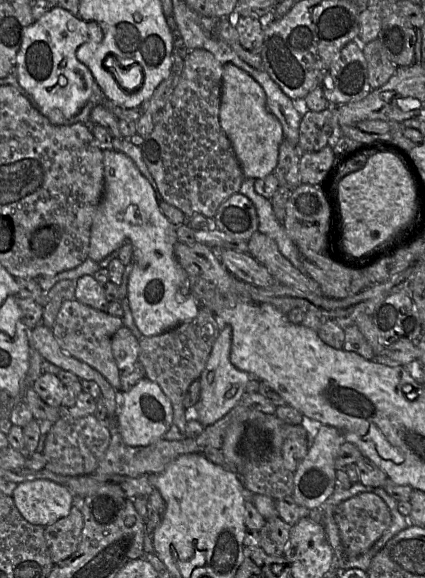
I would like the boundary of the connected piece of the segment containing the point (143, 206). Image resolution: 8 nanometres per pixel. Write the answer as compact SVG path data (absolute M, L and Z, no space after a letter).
M114 149L103 150L103 164L104 192L91 226L88 257L100 262L115 248L120 248L125 243L132 246L132 271L128 276L127 300L141 334L146 337L156 336L194 319L201 305L192 293L187 274L175 257L174 246L178 242L176 226L160 210L151 184L128 156Z

